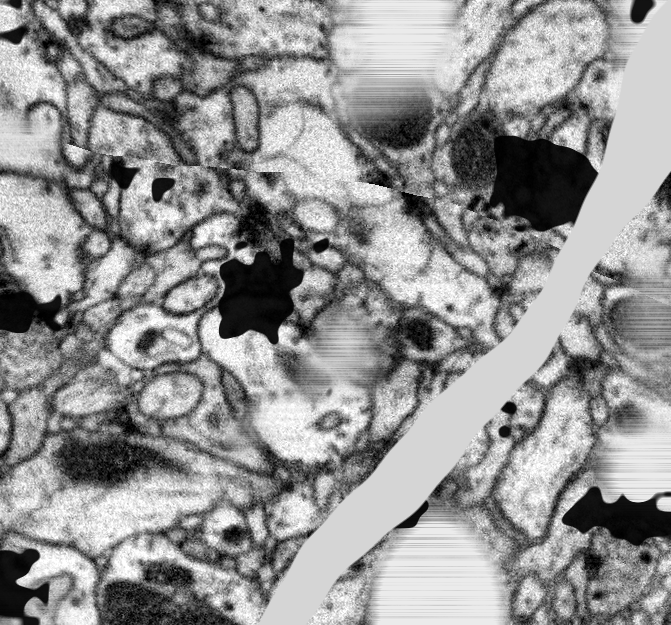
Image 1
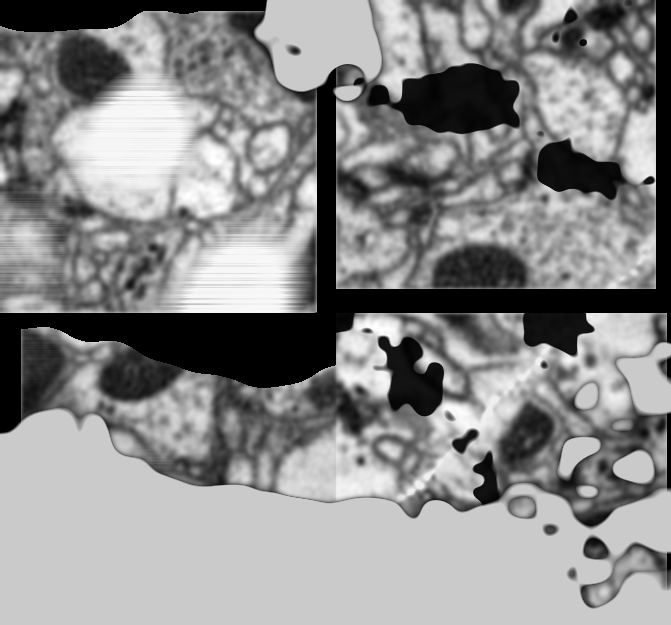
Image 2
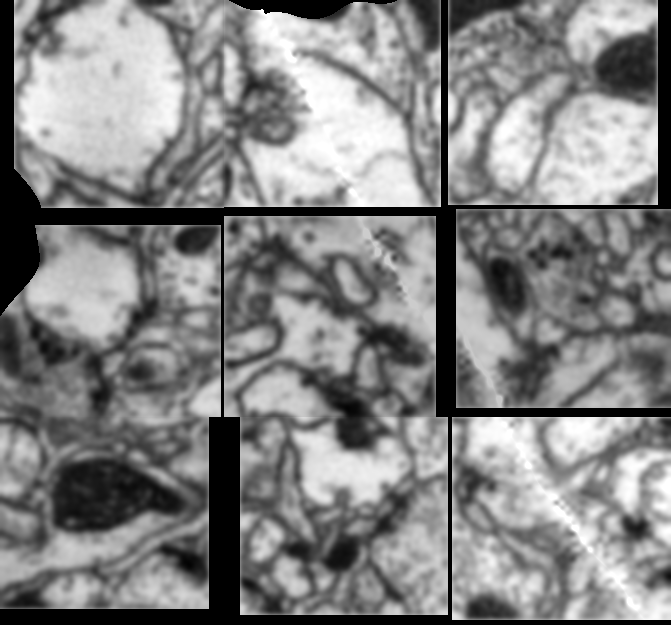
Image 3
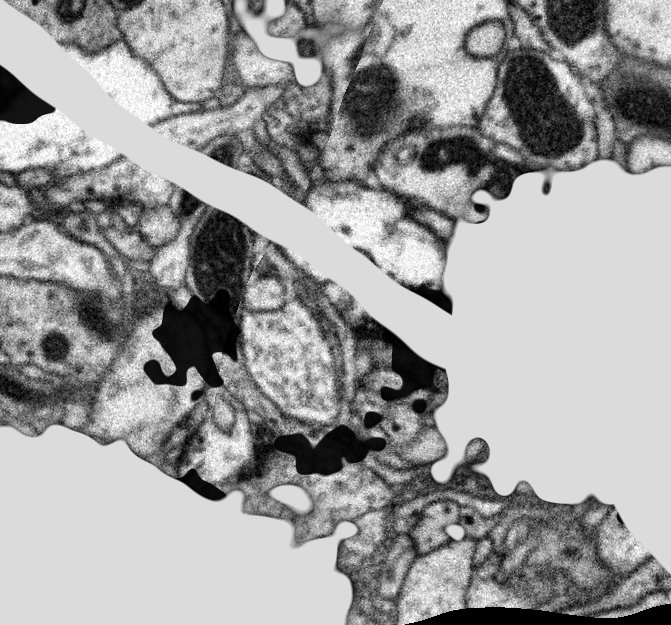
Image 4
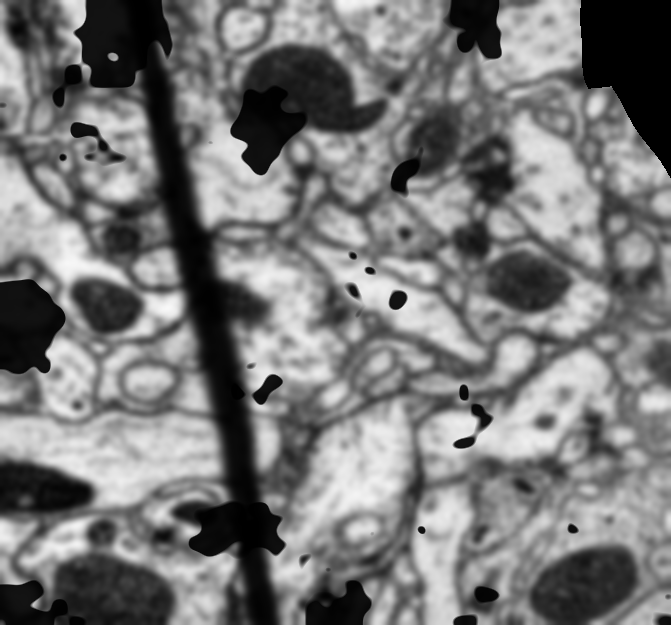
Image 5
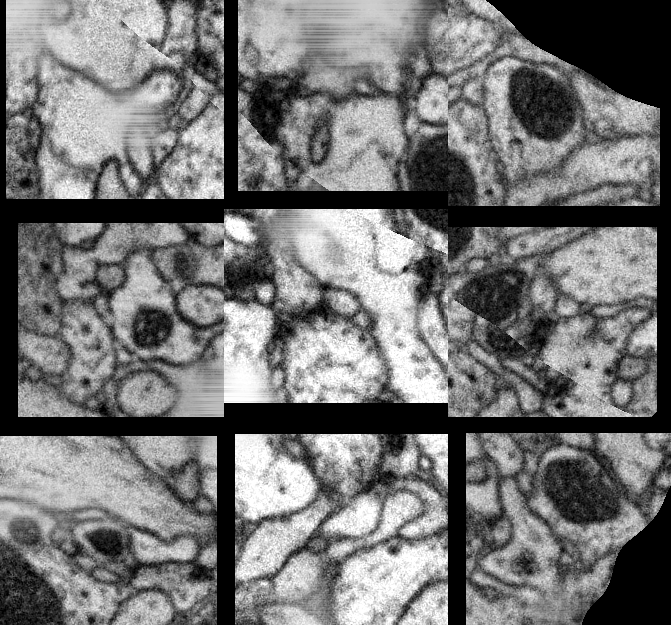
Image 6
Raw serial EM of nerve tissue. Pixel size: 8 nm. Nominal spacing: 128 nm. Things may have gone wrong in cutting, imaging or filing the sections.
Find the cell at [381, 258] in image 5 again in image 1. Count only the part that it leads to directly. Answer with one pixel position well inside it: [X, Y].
[577, 338]

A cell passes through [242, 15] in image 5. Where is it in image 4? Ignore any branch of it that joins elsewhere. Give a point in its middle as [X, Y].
[282, 25]

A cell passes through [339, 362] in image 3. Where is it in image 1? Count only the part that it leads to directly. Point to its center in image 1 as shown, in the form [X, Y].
[138, 333]

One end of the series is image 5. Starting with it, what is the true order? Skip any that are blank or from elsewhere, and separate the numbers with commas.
5, 6, 1, 3, 2, 4

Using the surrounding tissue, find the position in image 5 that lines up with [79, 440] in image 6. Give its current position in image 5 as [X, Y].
[123, 428]

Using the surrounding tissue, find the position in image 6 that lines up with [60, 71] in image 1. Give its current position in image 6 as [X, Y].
[175, 24]

